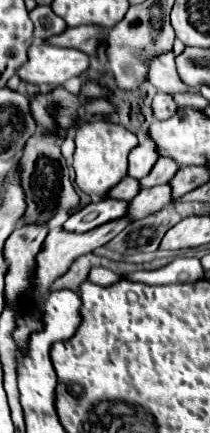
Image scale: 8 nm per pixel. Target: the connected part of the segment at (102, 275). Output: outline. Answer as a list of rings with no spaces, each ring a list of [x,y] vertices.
[[[97,268],[97,270],[91,270],[89,280],[93,284],[99,284],[99,286],[111,286],[111,284],[123,280],[123,276],[121,274],[115,274],[111,270],[105,270],[105,268]]]

